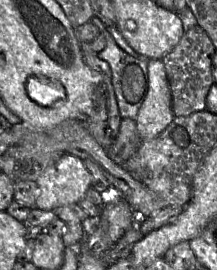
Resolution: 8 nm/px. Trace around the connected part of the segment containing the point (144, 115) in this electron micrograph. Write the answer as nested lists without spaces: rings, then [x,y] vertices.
[[[136,57],[136,58],[146,59],[146,60],[147,60],[147,63],[148,63],[148,92],[147,92],[147,94],[146,94],[146,97],[145,97],[145,99],[144,99],[144,101],[143,101],[143,103],[142,103],[140,109],[139,109],[138,116],[137,116],[137,118],[136,118],[136,120],[135,120],[135,121],[136,121],[136,126],[137,126],[137,132],[138,132],[138,134],[139,134],[139,137],[140,137],[141,141],[146,141],[146,140],[150,140],[150,139],[154,138],[155,136],[157,136],[158,134],[160,134],[160,133],[172,122],[172,120],[175,118],[175,116],[174,116],[173,111],[172,111],[172,96],[171,96],[171,90],[170,90],[170,87],[169,87],[169,82],[168,82],[168,79],[167,79],[167,74],[166,74],[165,66],[164,66],[163,62],[162,62],[162,60],[147,59],[147,58],[145,58],[145,57]]]

